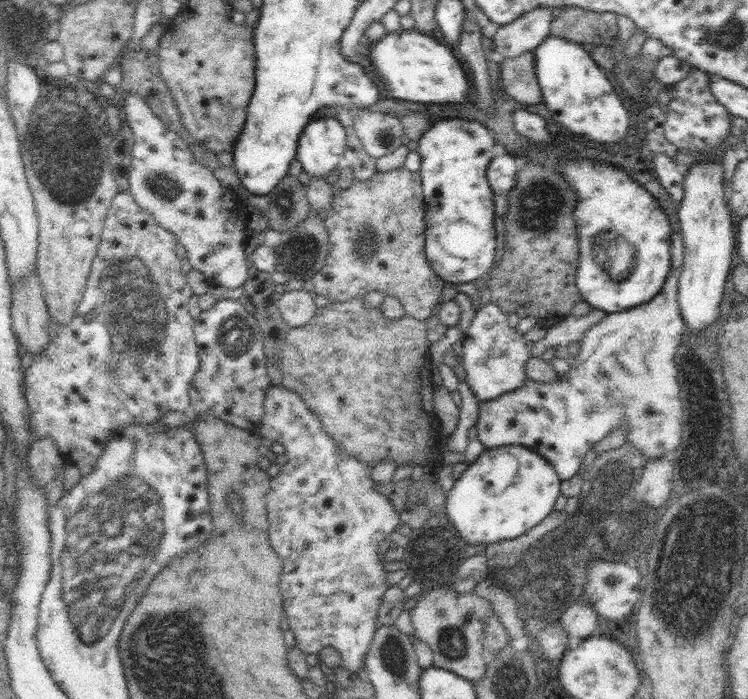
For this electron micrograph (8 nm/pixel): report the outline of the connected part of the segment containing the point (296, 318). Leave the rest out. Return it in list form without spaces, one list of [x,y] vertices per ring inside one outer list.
[[[303,288],[294,291],[280,291],[279,309],[284,322],[290,327],[304,326],[316,312],[315,294]]]

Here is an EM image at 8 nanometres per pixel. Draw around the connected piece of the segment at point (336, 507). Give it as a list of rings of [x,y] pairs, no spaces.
[[[272,385],[267,390],[263,417],[257,431],[262,438],[284,445],[287,456],[279,475],[270,481],[265,501],[269,541],[284,566],[278,584],[282,606],[296,636],[296,644],[305,655],[317,656],[326,647],[333,647],[350,676],[364,676],[364,660],[378,625],[378,609],[386,590],[390,588],[378,542],[397,529],[405,531],[399,512],[388,496],[374,487],[376,482],[372,480],[372,466],[360,464],[358,458],[348,456],[326,432],[321,420],[308,408],[304,399],[289,388]]]

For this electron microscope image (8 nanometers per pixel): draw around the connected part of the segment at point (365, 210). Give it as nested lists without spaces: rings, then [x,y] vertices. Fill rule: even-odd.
[[[398,168],[396,170],[392,170],[392,172],[376,172],[370,180],[366,182],[358,181],[356,179],[352,180],[350,187],[344,187],[340,192],[334,193],[332,208],[327,212],[326,218],[324,219],[324,225],[327,227],[328,233],[328,257],[326,258],[326,262],[323,266],[323,269],[318,271],[314,278],[314,290],[316,294],[325,296],[328,298],[330,302],[350,302],[354,300],[356,297],[364,297],[368,292],[372,292],[372,290],[376,290],[378,292],[382,292],[384,296],[394,296],[394,298],[398,298],[402,303],[402,310],[400,314],[406,314],[419,320],[421,322],[425,322],[427,318],[432,315],[432,310],[438,307],[438,297],[441,295],[442,288],[445,285],[445,281],[440,278],[434,269],[430,266],[430,263],[427,262],[426,252],[425,252],[425,202],[424,197],[422,195],[422,184],[421,184],[421,175],[419,172],[410,172],[406,168]]]

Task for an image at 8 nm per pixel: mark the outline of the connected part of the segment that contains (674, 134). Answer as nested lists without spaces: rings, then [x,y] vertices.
[[[692,67],[686,78],[673,84],[672,100],[668,102],[668,112],[664,122],[666,138],[674,146],[684,148],[694,156],[712,152],[730,135],[730,121],[732,121],[730,112],[716,100],[709,84],[710,75],[699,68]]]

